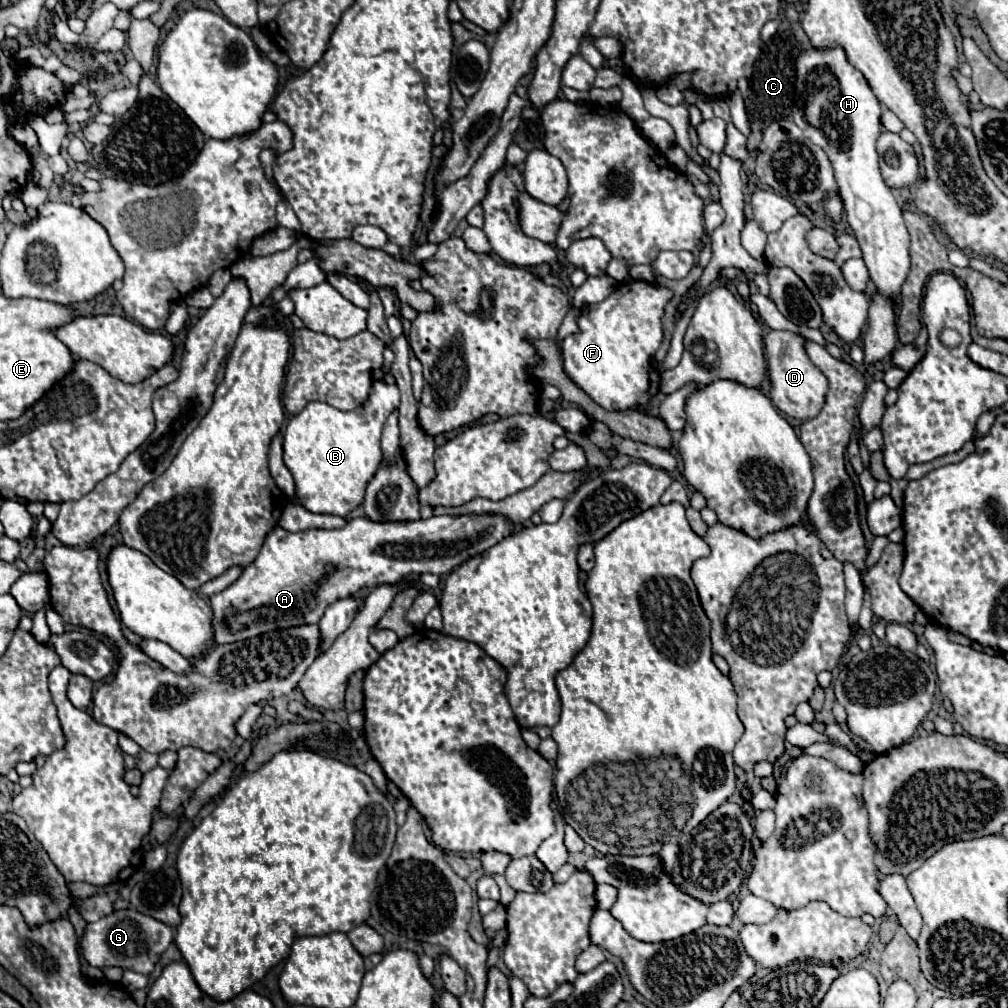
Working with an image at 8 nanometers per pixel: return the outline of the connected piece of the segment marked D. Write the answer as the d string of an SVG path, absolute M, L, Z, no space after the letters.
M768 331L764 337L764 355L770 377L770 399L782 413L800 421L816 417L828 393L828 379L818 367L812 365L804 345L806 339L792 331Z

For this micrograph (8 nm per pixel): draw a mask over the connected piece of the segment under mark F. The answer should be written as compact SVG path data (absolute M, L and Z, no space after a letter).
M624 281L604 301L586 305L578 317L578 333L568 335L562 343L564 371L568 377L608 411L624 411L634 405L646 407L648 399L658 393L658 373L650 369L650 357L662 343L662 315L672 297L674 293L666 287L654 287L646 281Z

